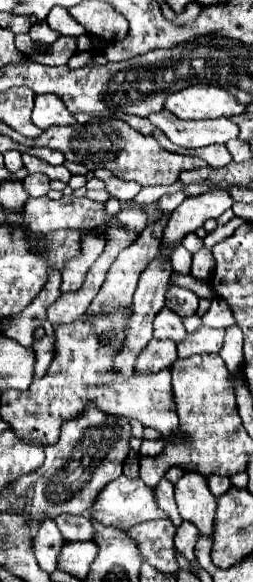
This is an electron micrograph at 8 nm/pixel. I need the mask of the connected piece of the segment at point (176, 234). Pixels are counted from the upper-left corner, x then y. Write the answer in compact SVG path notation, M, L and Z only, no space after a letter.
M211 191L199 197L187 197L173 213L163 231L163 241L173 243L183 239L187 233L201 227L207 219L217 219L221 213L231 209L233 197L229 191Z

